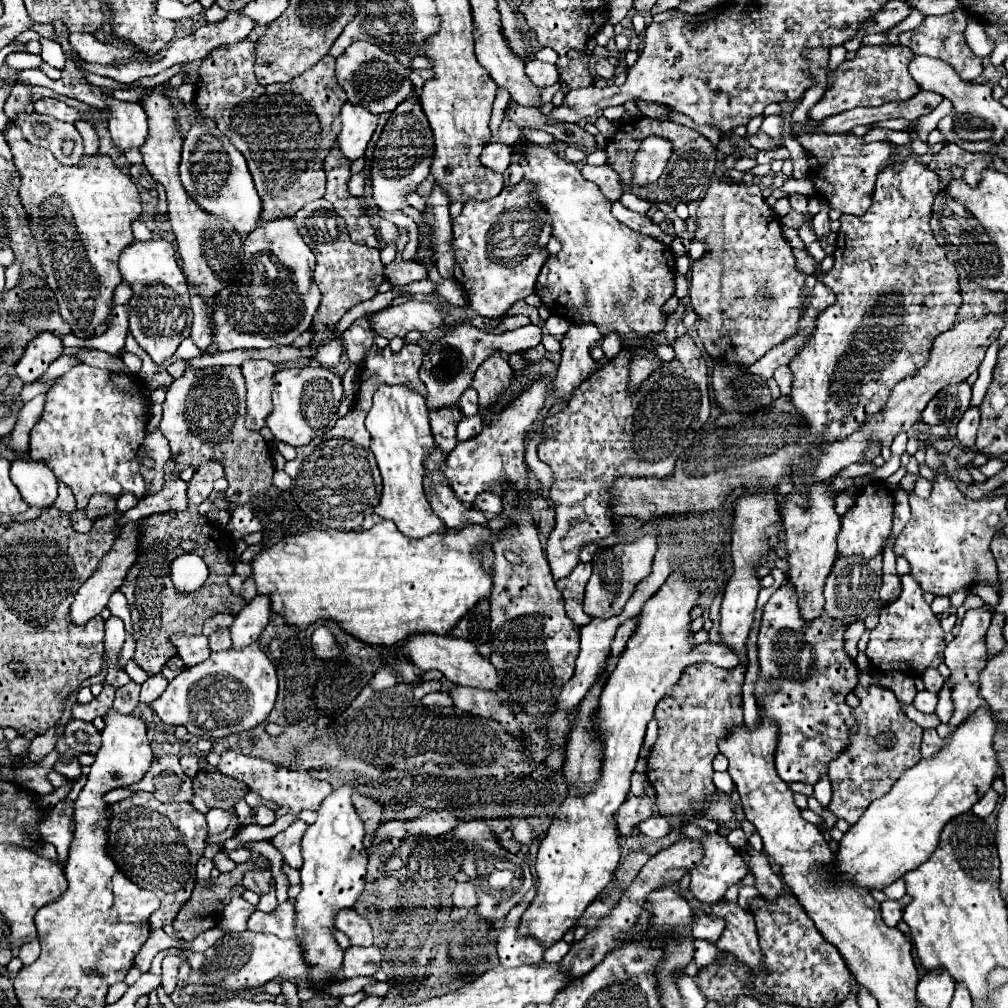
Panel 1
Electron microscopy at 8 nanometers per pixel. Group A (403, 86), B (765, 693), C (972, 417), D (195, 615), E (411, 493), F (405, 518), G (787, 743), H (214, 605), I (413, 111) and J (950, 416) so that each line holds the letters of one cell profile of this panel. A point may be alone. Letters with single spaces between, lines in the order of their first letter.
A
B G
C
D H
E F
I
J

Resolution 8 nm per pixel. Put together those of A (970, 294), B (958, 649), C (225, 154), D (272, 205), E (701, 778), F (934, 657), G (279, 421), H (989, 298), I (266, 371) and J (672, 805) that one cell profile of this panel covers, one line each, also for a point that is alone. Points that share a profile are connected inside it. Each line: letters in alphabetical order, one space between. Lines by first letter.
A H
B
C
D
E J
F
G
I

